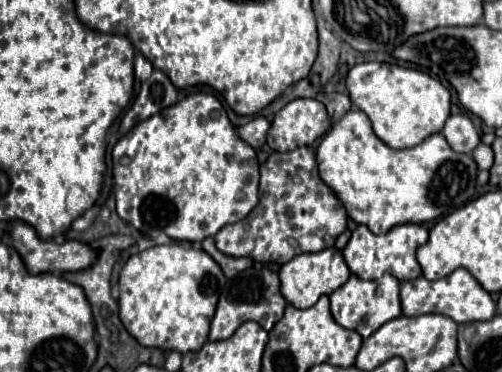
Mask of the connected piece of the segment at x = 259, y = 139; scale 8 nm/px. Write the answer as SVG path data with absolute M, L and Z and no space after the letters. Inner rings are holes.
M256 117L252 119L250 123L246 123L244 127L238 129L238 135L248 143L252 145L254 149L260 149L264 143L266 143L266 133L268 133L268 121L264 117Z

